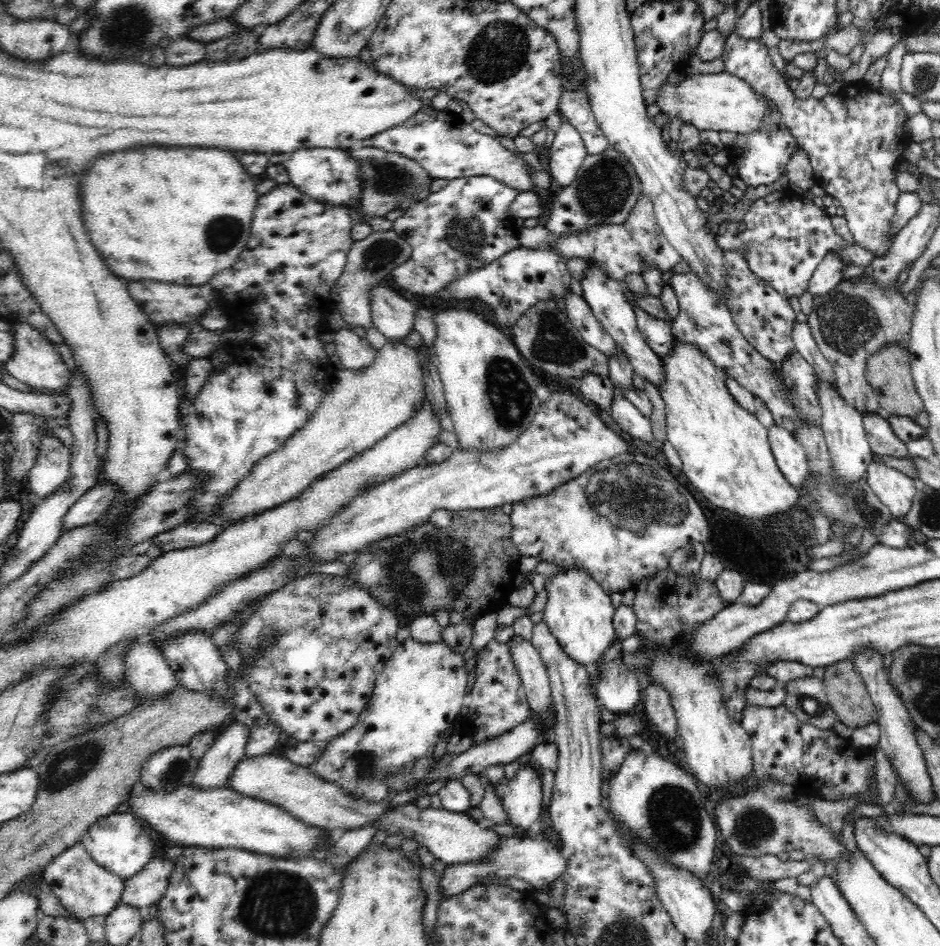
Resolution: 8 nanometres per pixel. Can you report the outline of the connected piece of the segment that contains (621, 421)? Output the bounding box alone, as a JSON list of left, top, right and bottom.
[609,390,653,442]

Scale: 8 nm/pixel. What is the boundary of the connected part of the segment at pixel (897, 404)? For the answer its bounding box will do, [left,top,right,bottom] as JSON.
[865,346,923,419]

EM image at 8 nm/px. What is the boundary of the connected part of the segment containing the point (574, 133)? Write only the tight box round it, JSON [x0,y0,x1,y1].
[548,109,587,189]

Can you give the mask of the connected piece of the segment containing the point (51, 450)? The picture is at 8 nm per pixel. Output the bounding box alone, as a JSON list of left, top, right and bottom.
[24,429,71,498]

